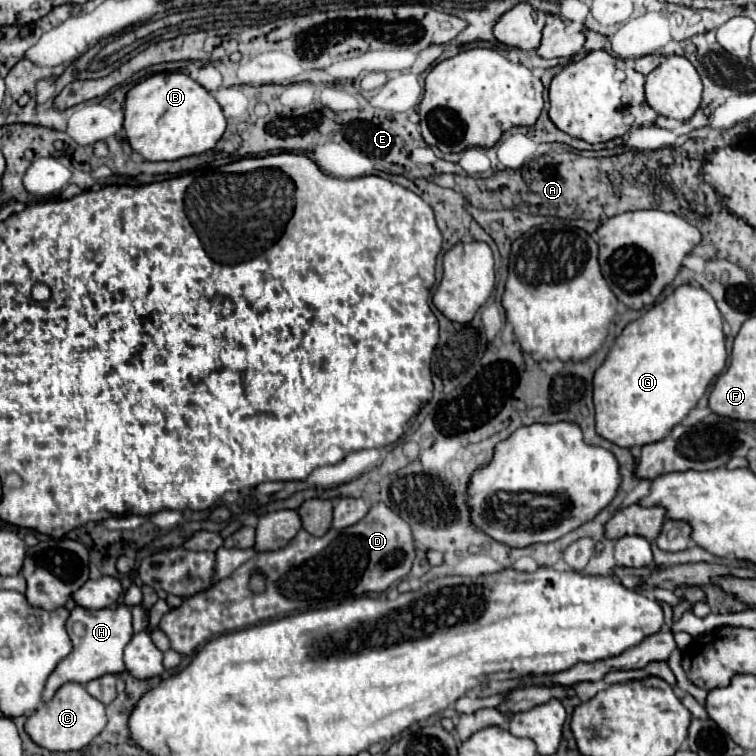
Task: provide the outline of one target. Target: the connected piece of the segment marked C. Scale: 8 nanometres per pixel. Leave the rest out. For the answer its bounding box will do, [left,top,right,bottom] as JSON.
[24,683,106,753]

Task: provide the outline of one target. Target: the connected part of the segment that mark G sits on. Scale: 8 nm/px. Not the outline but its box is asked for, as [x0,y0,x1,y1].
[592,285,726,447]

